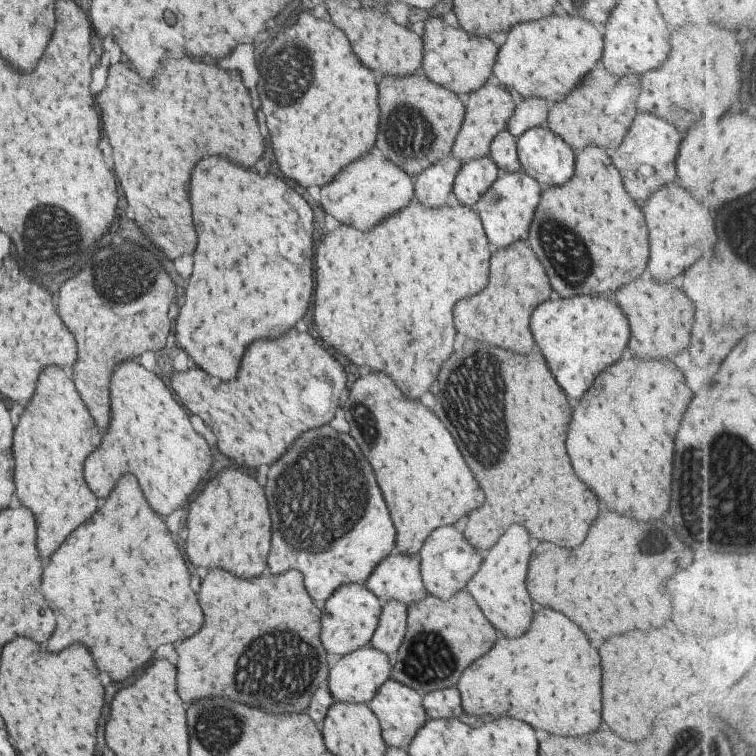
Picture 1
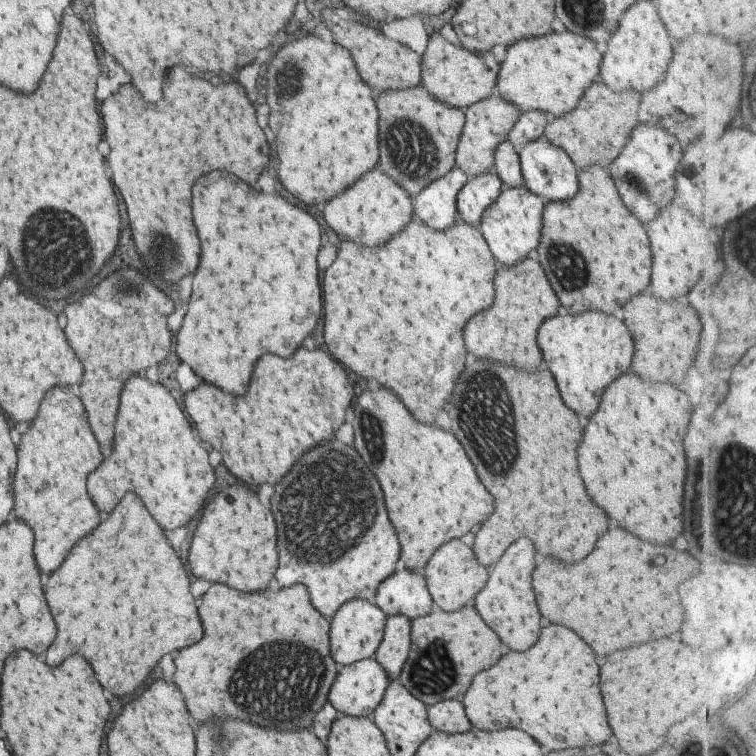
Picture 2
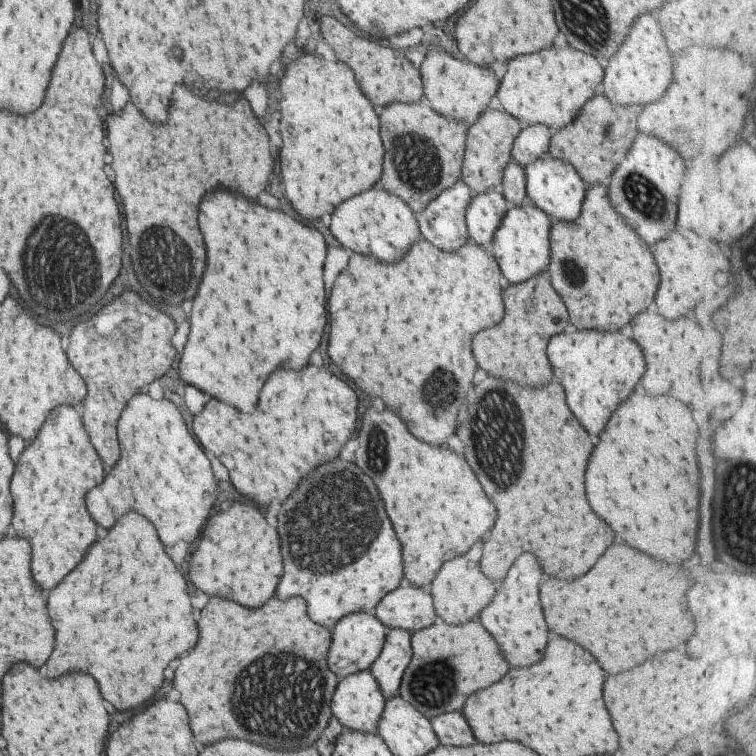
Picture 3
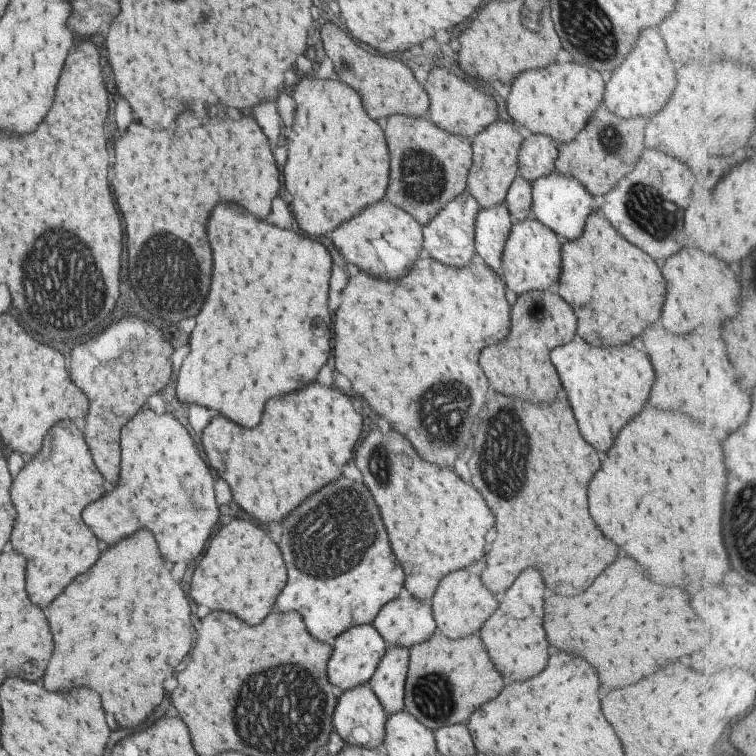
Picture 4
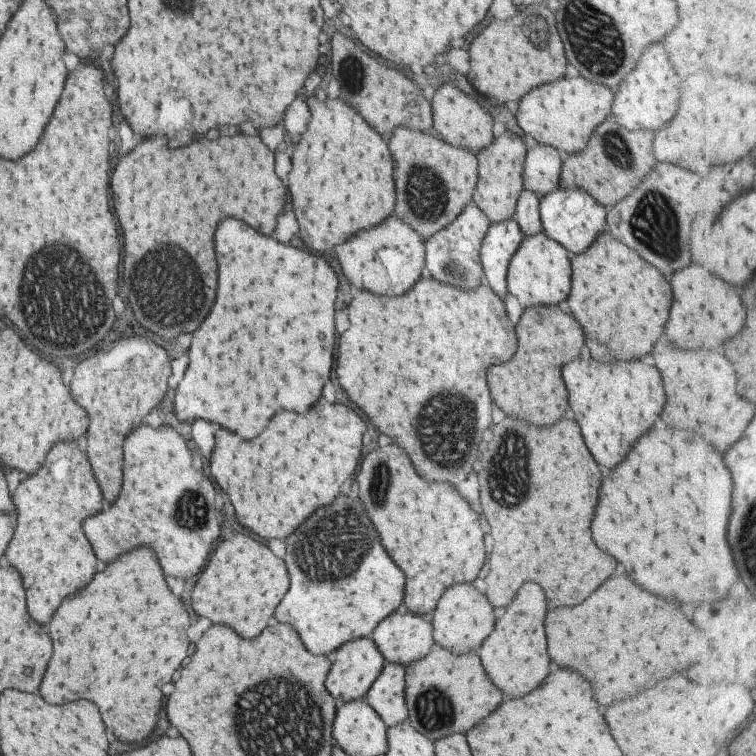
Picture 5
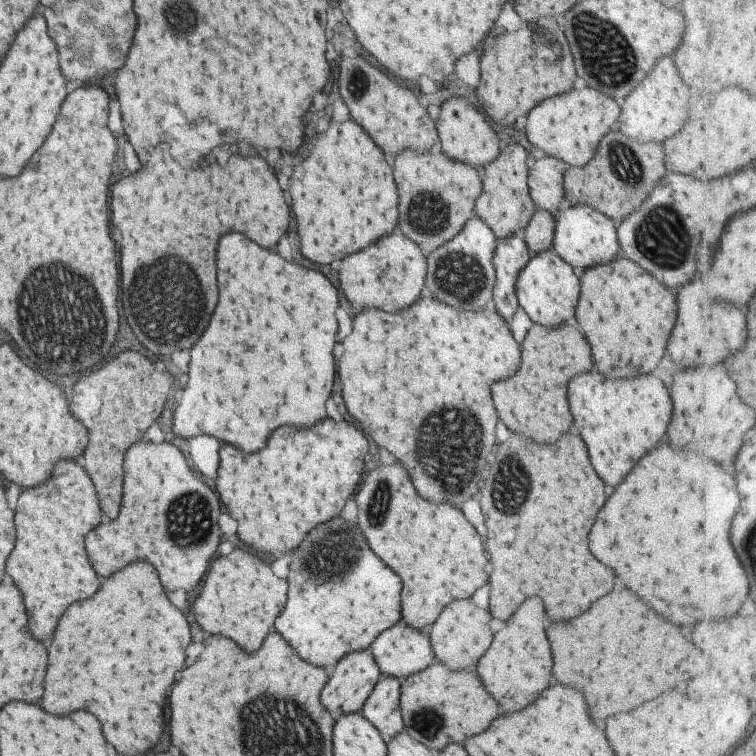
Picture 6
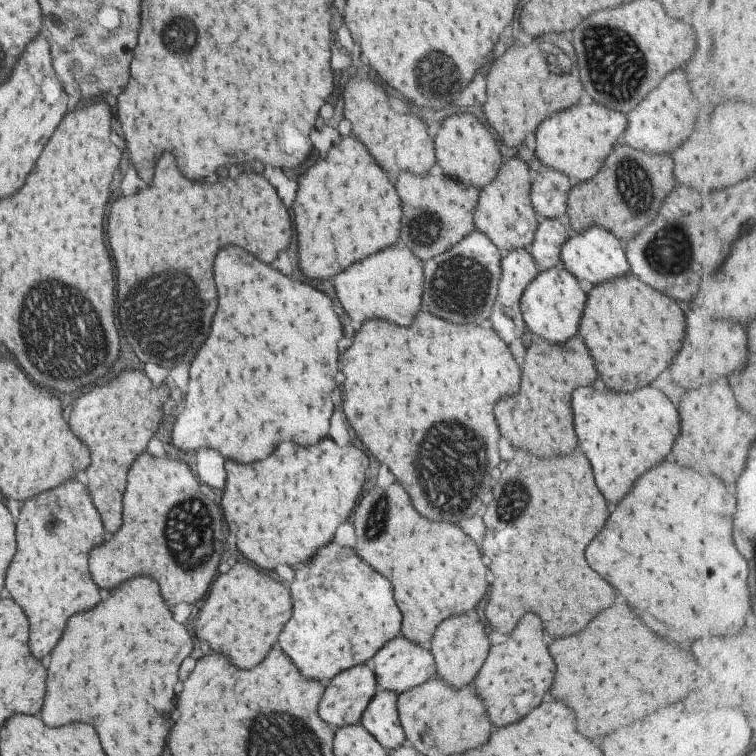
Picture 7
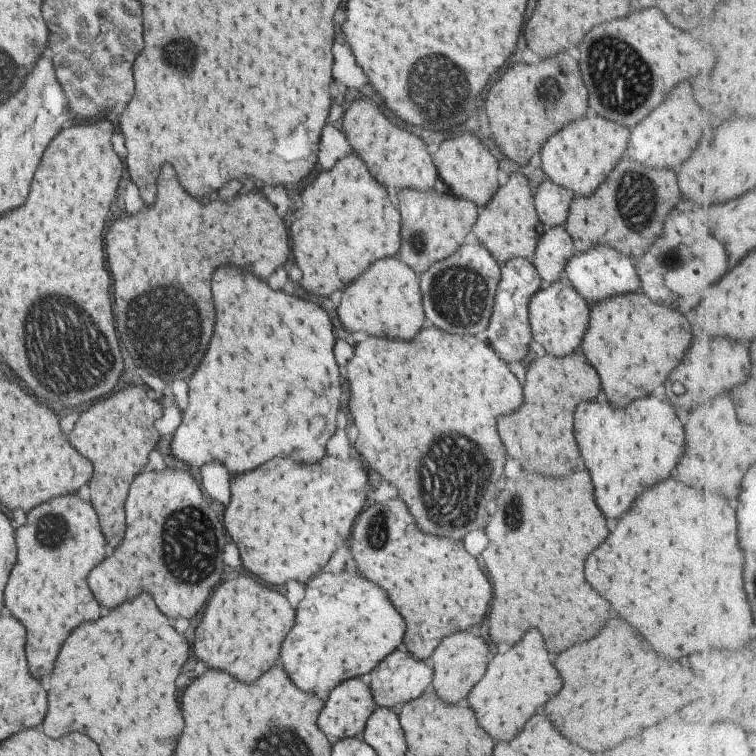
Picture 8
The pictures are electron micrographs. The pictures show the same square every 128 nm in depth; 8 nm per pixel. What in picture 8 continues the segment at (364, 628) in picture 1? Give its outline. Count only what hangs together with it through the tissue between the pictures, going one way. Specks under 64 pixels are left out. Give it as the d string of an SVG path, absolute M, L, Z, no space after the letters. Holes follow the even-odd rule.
M357 677L344 682L343 686L335 686L331 690L331 694L323 702L323 708L319 711L319 718L317 718L317 728L325 734L329 744L336 743L341 739L360 737L366 720L375 708L366 679Z

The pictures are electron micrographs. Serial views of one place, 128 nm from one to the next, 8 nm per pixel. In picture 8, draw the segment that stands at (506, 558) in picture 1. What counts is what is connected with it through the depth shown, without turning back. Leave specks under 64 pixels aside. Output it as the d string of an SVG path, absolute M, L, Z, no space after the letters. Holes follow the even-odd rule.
M529 630L517 642L517 646L491 658L483 678L469 692L467 704L473 710L477 724L493 742L509 742L521 732L523 724L533 716L533 712L553 694L557 694L557 690L561 690L559 674L551 666L537 630Z

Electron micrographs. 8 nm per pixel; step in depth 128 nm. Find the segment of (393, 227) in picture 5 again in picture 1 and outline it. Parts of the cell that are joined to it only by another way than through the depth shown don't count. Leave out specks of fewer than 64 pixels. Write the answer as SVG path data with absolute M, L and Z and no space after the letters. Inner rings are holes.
M373 148L363 158L345 166L345 170L341 170L329 186L321 188L319 204L323 212L333 216L339 224L347 224L361 232L367 232L389 214L395 214L407 206L407 202L414 198L412 183L409 175L383 158L377 148Z

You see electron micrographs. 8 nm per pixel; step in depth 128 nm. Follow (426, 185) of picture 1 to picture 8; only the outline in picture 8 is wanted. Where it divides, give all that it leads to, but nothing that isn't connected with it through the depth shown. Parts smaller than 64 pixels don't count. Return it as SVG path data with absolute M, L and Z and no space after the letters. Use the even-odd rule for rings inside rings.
M478 242L462 244L451 256L436 262L421 274L423 314L429 324L449 334L477 334L485 330L500 279L500 265Z

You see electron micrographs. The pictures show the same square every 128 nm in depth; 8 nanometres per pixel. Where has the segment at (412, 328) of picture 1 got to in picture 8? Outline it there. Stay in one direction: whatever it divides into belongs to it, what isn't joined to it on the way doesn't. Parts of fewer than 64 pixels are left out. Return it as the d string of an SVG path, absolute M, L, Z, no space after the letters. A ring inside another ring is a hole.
M435 328L419 330L419 334L417 334L417 338L413 338L413 342L365 338L361 344L355 346L353 358L347 362L345 372L347 372L347 380L349 380L347 386L349 386L351 422L357 428L353 446L357 446L357 452L367 462L367 466L373 468L381 476L381 482L393 482L393 486L397 486L397 498L401 498L401 502L405 502L407 510L411 512L411 516L415 520L415 526L425 534L445 536L445 538L453 538L453 540L461 540L467 532L483 528L487 524L487 510L493 510L493 498L495 498L497 482L501 482L501 472L503 472L501 468L505 462L505 452L503 452L501 440L495 432L495 422L499 416L511 414L517 410L517 406L521 406L521 386L517 384L513 374L507 370L507 366L493 354L489 344L475 340L473 336L447 336Z

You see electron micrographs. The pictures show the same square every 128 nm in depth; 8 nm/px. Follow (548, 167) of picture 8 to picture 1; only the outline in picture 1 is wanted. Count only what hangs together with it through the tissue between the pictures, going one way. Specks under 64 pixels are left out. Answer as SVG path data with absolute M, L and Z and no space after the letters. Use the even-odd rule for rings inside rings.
M549 16L539 22L512 26L496 54L493 76L519 99L535 97L545 102L564 100L601 56L601 36L585 20L575 16Z

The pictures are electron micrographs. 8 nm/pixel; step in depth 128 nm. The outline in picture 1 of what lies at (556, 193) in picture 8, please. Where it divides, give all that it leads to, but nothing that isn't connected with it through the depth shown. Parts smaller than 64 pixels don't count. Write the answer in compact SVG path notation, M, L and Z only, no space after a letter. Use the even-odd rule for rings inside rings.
M535 97L519 99L506 122L505 130L511 136L517 138L526 130L545 126L547 115L547 104L545 104L544 100Z

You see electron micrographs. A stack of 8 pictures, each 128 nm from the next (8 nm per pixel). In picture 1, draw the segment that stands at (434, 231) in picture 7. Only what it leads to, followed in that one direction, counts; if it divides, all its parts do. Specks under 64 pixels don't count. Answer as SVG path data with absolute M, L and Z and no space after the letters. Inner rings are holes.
M417 74L397 82L399 98L393 98L393 78L383 78L383 84L379 82L377 90L379 90L377 96L379 130L377 130L375 146L383 152L383 156L389 162L398 166L413 180L424 168L449 154L449 148L464 117L464 102L453 92L433 86L433 82ZM409 146L411 146L411 154L409 154Z

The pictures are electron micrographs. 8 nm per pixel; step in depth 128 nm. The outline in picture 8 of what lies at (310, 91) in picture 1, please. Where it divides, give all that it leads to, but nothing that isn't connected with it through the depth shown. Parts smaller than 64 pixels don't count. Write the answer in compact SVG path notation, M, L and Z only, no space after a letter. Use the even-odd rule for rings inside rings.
M349 154L341 158L331 170L319 172L311 184L301 192L301 210L295 212L293 222L289 224L291 252L295 266L301 272L301 288L313 296L329 296L335 290L343 290L353 278L379 258L395 256L399 250L399 214L387 200L385 190L369 176L363 162Z

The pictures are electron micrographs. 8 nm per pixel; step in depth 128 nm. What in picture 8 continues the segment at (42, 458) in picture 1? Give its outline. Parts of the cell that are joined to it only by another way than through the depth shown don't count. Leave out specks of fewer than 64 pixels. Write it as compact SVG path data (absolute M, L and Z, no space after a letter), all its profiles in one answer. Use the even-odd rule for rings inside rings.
M73 494L73 496L55 498L51 502L33 508L27 514L23 528L15 530L15 544L17 544L17 566L13 566L9 574L3 598L5 598L5 608L27 632L25 634L27 668L33 678L41 678L51 672L55 656L67 634L75 626L83 622L93 622L101 616L101 608L93 600L85 584L85 578L87 572L105 558L105 538L99 532L99 524L93 508Z

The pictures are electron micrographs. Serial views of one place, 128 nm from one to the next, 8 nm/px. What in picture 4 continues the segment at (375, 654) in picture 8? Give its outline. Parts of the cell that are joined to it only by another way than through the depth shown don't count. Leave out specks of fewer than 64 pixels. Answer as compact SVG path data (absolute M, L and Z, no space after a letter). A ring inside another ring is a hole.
M337 478L329 486L321 488L317 494L309 496L301 506L297 506L297 510L293 510L293 514L289 514L289 518L285 518L281 526L283 534L279 540L279 550L287 568L287 586L277 596L275 606L279 612L295 610L303 618L305 630L311 638L330 644L337 634L347 628L371 625L377 611L385 603L392 601L399 594L399 590L404 588L401 566L393 558L393 552L387 544L385 528L379 520L379 512L361 482ZM335 540L343 548L333 548Z

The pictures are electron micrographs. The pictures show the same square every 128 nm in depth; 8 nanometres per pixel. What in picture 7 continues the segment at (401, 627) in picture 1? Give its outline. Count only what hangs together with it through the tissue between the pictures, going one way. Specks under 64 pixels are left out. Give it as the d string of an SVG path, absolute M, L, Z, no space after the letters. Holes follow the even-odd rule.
M377 690L358 722L384 748L392 751L406 739L398 721L396 694Z

